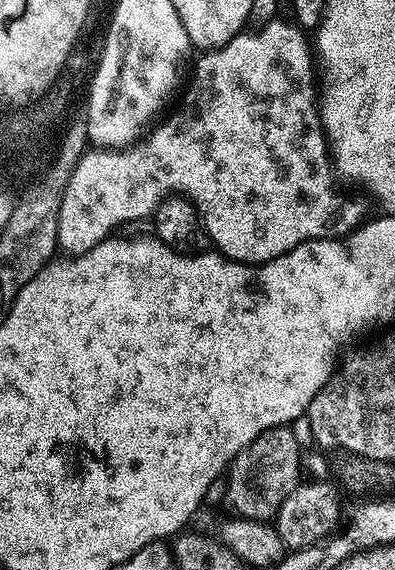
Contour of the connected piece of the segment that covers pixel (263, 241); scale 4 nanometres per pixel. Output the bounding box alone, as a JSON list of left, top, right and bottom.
[57,18,368,264]

